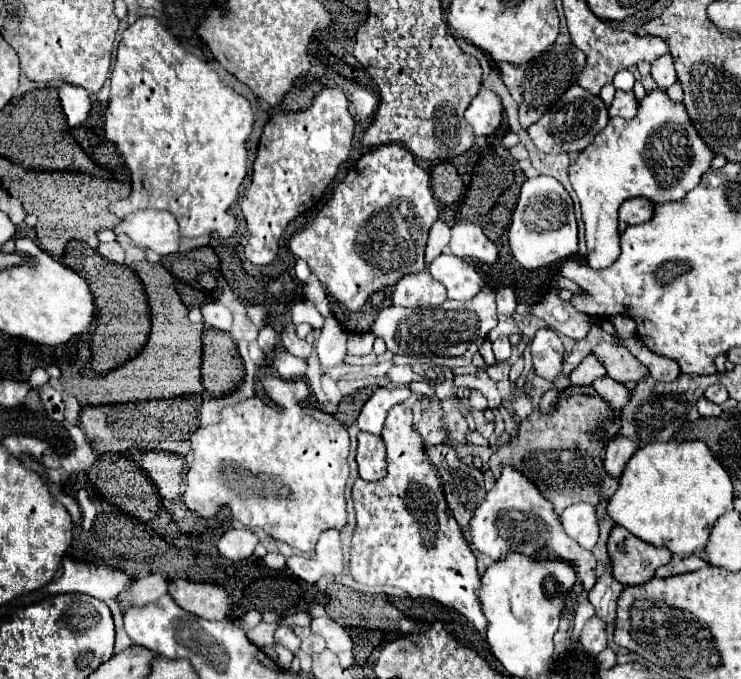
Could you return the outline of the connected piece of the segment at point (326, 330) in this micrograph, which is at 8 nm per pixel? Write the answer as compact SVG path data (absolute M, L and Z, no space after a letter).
M328 319L316 341L316 351L322 361L322 369L336 367L344 363L346 357L346 335L336 319Z

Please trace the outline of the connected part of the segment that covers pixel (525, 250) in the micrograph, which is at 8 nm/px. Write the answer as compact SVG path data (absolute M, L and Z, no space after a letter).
M540 175L524 181L512 215L512 223L508 227L508 241L510 241L512 255L526 269L546 267L578 251L578 229L576 229L574 205L568 191L554 177Z

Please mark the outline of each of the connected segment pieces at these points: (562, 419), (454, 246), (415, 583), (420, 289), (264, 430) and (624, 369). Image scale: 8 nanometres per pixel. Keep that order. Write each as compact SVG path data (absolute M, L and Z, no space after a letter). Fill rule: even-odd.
M568 387L560 393L556 411L550 415L542 413L530 413L526 419L520 421L518 427L518 439L510 445L504 445L494 451L490 457L490 471L494 479L498 479L498 473L504 465L512 465L518 471L522 471L526 477L530 477L538 489L544 493L546 499L550 499L560 513L572 503L592 503L596 505L602 497L612 497L612 493L618 489L618 481L608 477L604 473L602 477L602 491L596 493L592 487L592 479L598 473L598 463L602 463L602 445L594 443L586 437L590 429L598 425L610 413L608 403L594 393L590 387Z
M458 223L452 227L450 249L460 259L480 259L494 263L498 257L496 245L484 235L484 231L472 223Z
M396 405L396 407L390 409L388 419L386 419L384 429L382 429L382 439L386 443L386 461L388 461L388 475L386 475L386 479L382 479L382 481L356 481L356 485L352 487L354 511L356 511L356 521L358 521L356 533L352 537L352 557L350 557L350 571L352 571L354 579L358 583L364 583L364 585L392 585L392 587L400 587L400 589L404 589L412 597L430 597L430 599L434 599L434 601L438 601L438 603L442 603L442 605L462 613L474 625L474 629L478 633L486 633L486 615L482 613L482 605L478 605L480 575L478 575L478 569L476 569L476 557L474 557L472 549L468 547L468 543L466 543L458 523L454 521L454 517L450 515L450 511L446 507L446 499L444 499L444 493L442 493L442 477L438 477L436 467L426 457L424 441L422 441L420 433L412 427L412 411L406 405Z
M428 269L420 273L408 273L402 277L394 291L390 293L390 303L400 307L422 307L422 305L440 305L446 301L446 287L428 273Z
M262 377L260 383L264 393L280 407L266 404L258 397L250 397L234 405L226 405L220 411L222 419L216 425L202 427L192 435L194 459L186 473L184 505L200 517L212 517L216 511L226 507L232 511L232 517L242 525L258 527L294 549L312 553L320 533L328 529L344 531L348 525L344 495L346 479L350 475L346 461L350 445L348 431L332 415L320 409L296 405L310 395L308 385L302 379L284 381L280 377ZM262 481L266 481L266 489L246 489L246 485L262 485Z
M602 343L592 351L606 367L608 375L618 383L638 383L648 375L648 367L640 363L622 343Z

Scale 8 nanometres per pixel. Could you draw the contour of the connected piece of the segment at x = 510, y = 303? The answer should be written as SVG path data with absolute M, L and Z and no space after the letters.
M498 289L496 291L496 305L498 305L498 313L502 315L512 315L516 311L516 295L510 289Z

